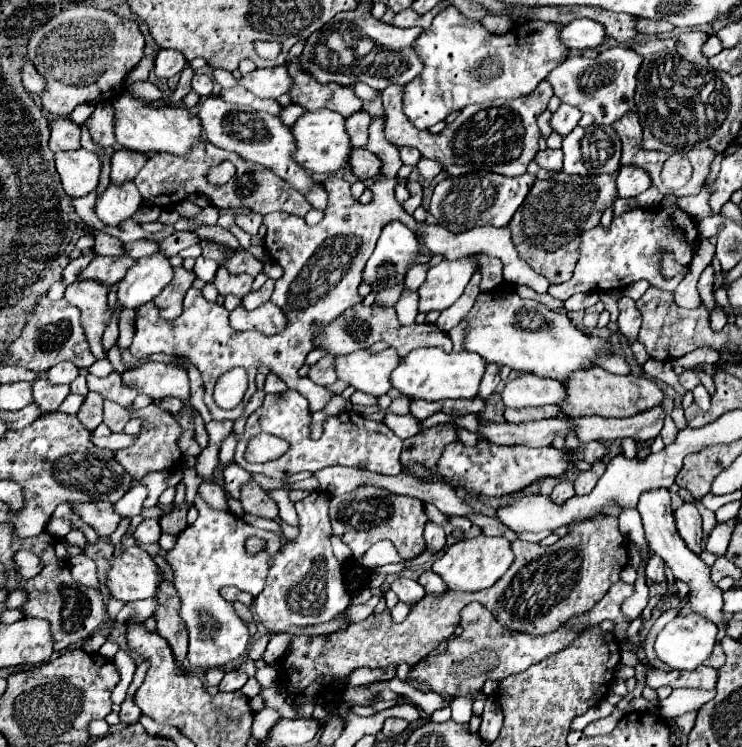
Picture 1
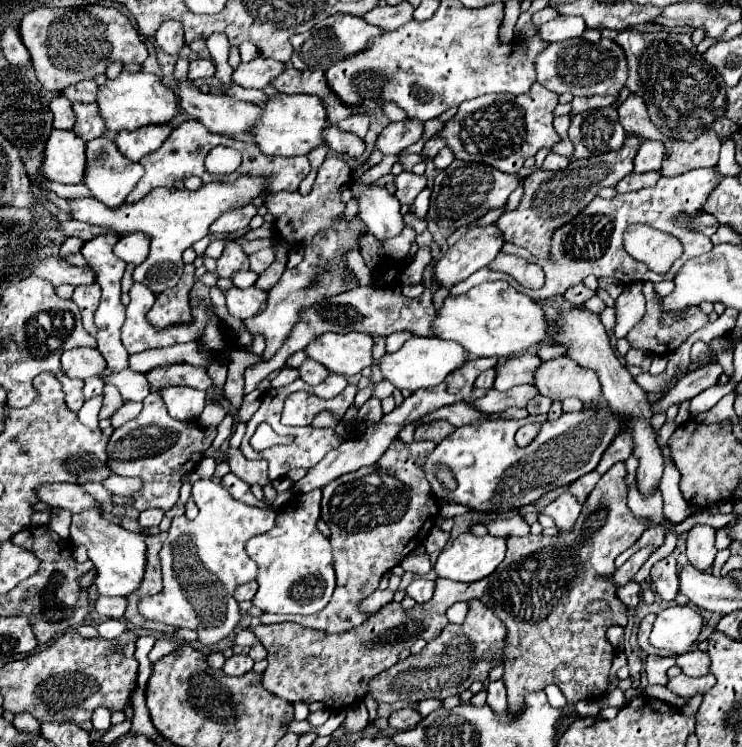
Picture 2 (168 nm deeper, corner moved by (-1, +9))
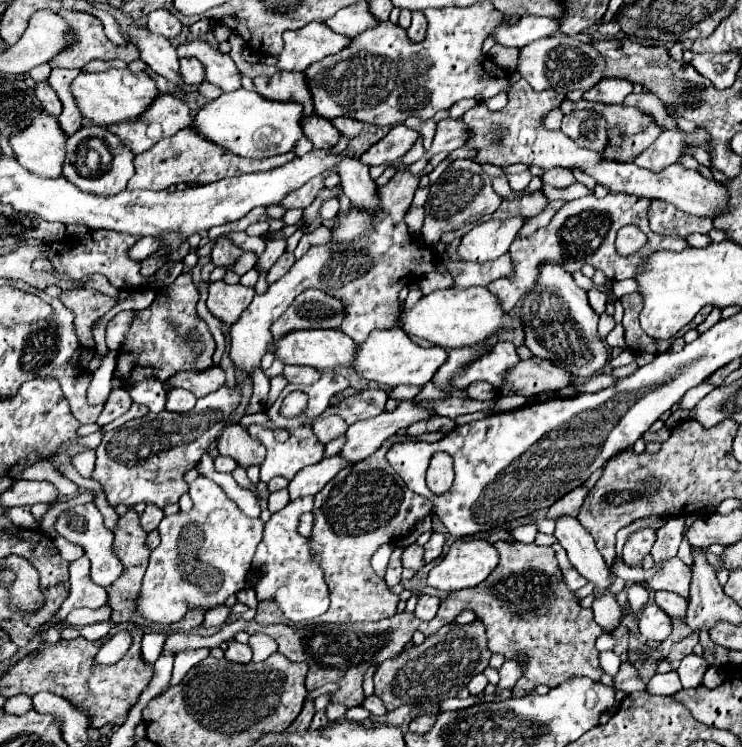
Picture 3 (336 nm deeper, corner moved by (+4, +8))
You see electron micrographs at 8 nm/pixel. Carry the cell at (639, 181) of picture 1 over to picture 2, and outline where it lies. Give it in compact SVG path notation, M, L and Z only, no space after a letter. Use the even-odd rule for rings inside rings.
M645 141L643 147L639 147L635 157L635 169L633 173L647 173L647 171L659 171L665 157L665 145L661 141Z

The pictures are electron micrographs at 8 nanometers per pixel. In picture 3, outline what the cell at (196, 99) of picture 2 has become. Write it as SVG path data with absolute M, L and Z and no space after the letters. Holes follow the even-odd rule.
M130 26L128 30L130 42L134 42L140 50L140 58L160 76L164 76L168 82L174 82L178 88L184 86L180 64L176 56L176 48L164 38L148 32L146 28Z

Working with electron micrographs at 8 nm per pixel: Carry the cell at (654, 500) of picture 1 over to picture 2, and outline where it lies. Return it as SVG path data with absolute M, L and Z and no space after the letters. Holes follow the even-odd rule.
M585 305L579 307L563 307L559 311L559 319L555 321L555 331L549 335L553 345L561 345L567 349L567 357L573 359L577 365L593 369L601 381L603 397L607 399L609 407L617 415L627 415L627 433L633 435L635 451L633 455L639 457L639 469L637 469L637 481L641 493L651 493L655 487L659 487L659 479L663 475L663 455L655 443L655 431L651 427L651 405L647 403L647 393L633 381L625 365L617 359L617 355L611 349L609 335L599 319L597 313L589 311Z

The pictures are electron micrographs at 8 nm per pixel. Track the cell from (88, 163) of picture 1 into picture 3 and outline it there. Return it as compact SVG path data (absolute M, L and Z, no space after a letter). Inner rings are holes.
M38 116L26 130L10 138L10 146L14 148L16 160L26 170L38 176L62 176L62 160L66 158L66 140L68 136L62 132L62 128L58 128L58 120L54 116Z

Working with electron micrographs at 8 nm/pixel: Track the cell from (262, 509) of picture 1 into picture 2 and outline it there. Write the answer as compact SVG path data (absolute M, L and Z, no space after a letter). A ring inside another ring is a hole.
M227 449L227 463L231 467L231 473L235 473L241 481L245 481L247 485L259 483L259 485L267 485L267 461L249 461L243 457L241 449Z

